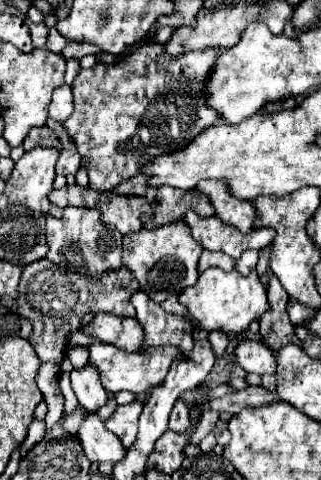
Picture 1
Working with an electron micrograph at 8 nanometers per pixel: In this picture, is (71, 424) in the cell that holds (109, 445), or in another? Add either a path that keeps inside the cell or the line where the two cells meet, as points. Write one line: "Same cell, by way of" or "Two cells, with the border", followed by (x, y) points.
Two cells, with the border (77, 435), (78, 429), (83, 425), (83, 420), (85, 420), (89, 412)

